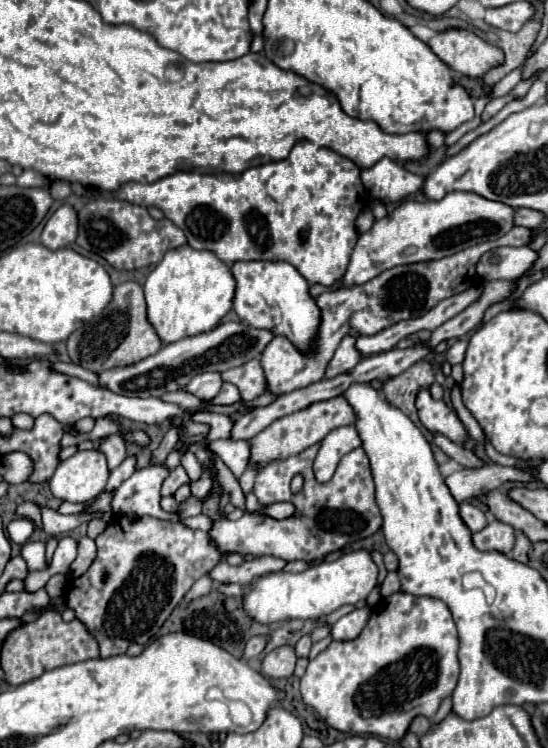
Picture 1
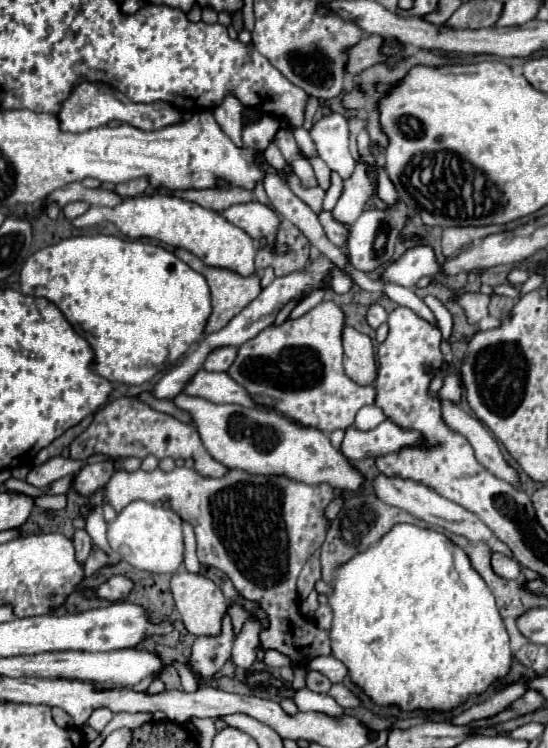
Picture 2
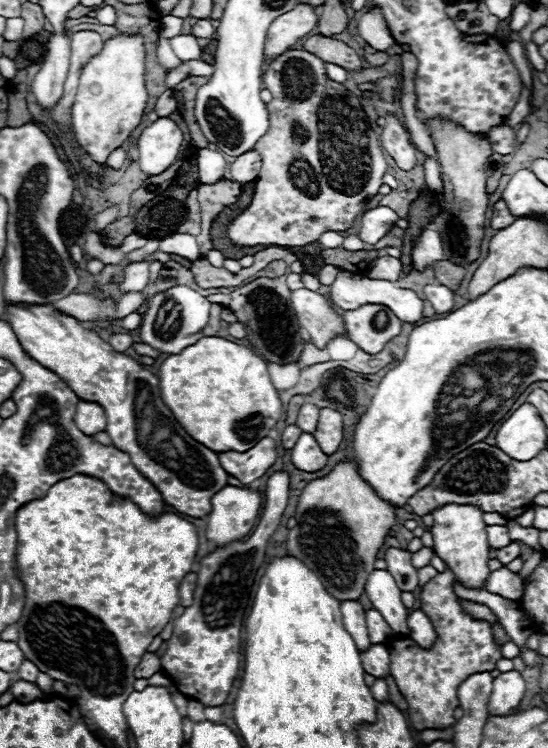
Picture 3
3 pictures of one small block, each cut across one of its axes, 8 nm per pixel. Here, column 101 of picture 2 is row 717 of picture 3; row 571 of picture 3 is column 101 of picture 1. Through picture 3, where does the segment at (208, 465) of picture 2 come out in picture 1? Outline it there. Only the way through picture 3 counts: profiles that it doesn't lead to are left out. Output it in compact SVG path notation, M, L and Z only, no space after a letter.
M116 434L108 436L108 438L100 444L100 450L106 454L106 458L108 458L108 468L110 468L110 470L114 470L116 466L120 466L122 460L124 460L124 456L126 456L126 444L124 444L124 440L122 440L120 436L116 436Z

